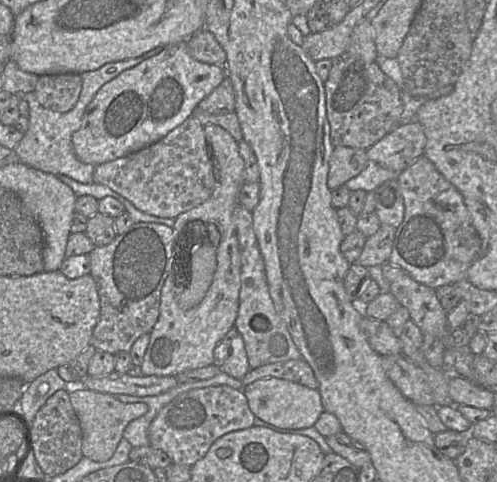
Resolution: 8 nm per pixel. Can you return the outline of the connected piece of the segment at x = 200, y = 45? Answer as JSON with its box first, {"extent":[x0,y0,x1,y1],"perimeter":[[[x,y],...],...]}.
{"extent":[186,30,226,66],"perimeter":[[[200,30],[186,42],[186,46],[194,60],[209,65],[226,66],[226,53],[211,32]]]}

